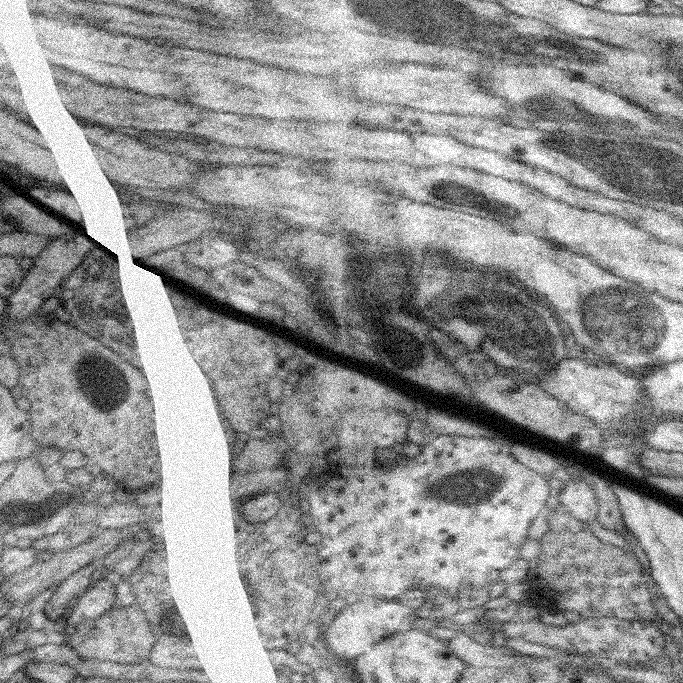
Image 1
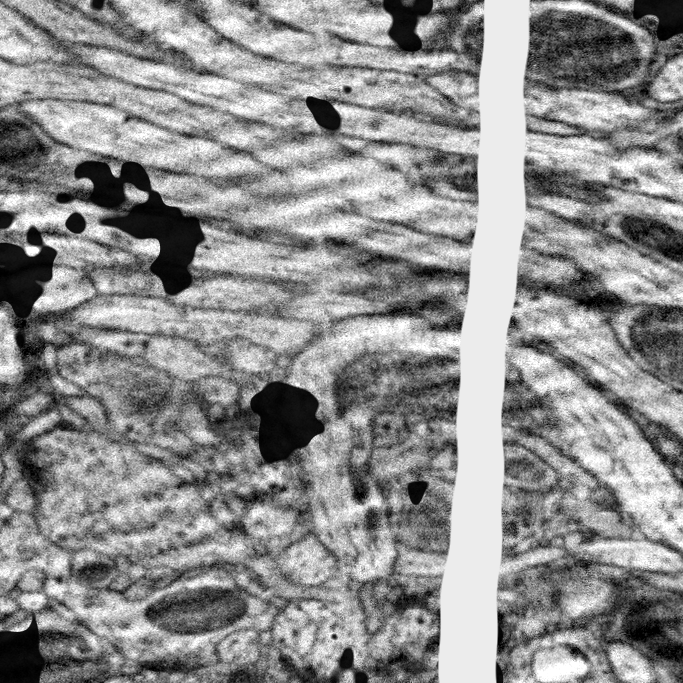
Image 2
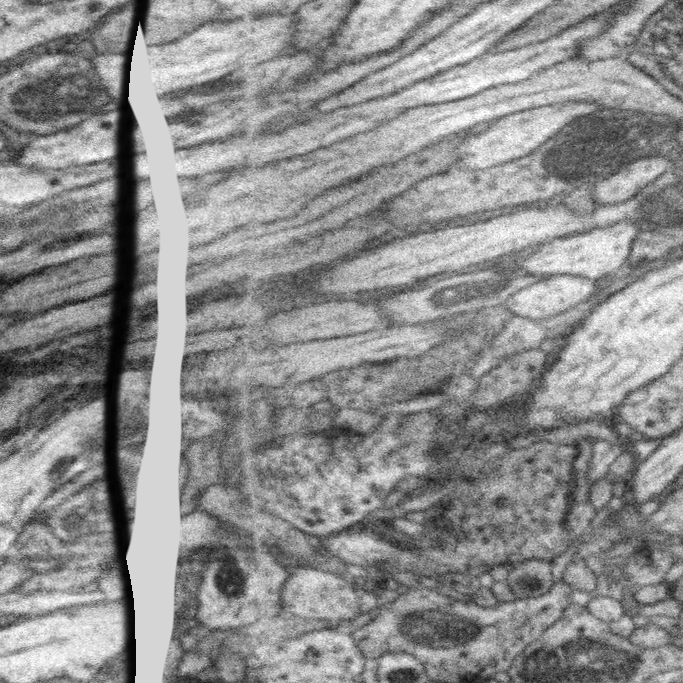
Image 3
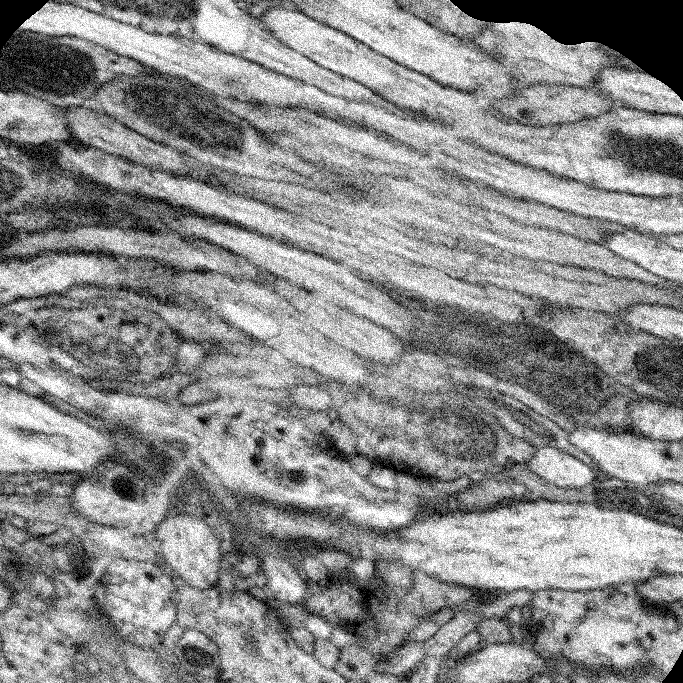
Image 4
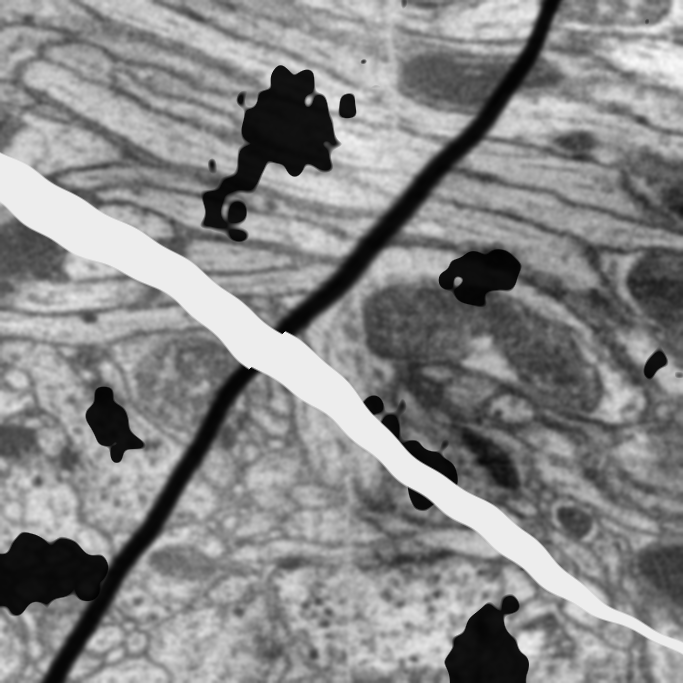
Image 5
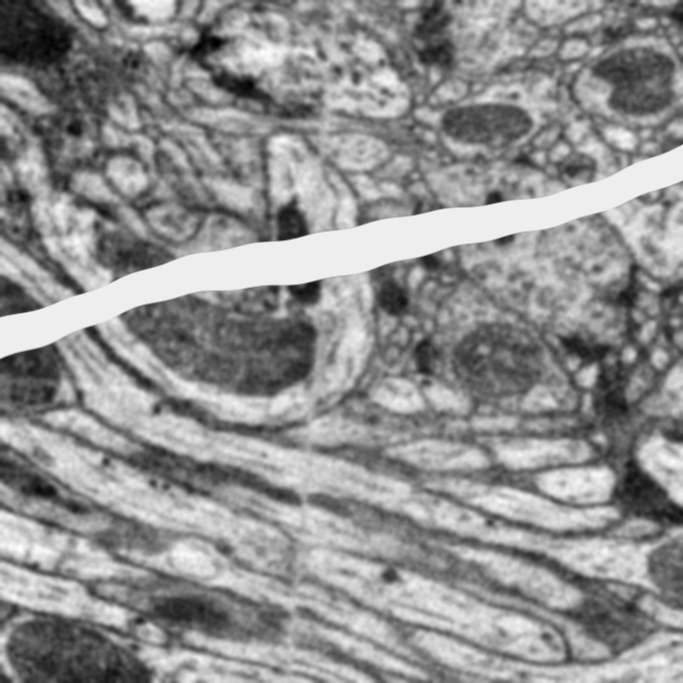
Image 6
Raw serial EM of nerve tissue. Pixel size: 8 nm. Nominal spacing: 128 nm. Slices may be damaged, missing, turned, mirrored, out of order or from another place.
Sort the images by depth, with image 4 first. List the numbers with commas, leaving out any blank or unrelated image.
4, 3, 2, 6, 5, 1

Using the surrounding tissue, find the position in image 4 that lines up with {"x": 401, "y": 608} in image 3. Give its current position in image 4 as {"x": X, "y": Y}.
{"x": 237, "y": 601}

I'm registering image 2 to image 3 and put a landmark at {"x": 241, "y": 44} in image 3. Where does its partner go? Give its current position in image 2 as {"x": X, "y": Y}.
{"x": 323, "y": 11}

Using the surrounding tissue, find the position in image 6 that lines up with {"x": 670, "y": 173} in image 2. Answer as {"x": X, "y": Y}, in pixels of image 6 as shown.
{"x": 1, "y": 534}

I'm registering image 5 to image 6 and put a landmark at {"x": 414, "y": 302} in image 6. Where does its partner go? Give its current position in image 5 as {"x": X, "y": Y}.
{"x": 246, "y": 417}

